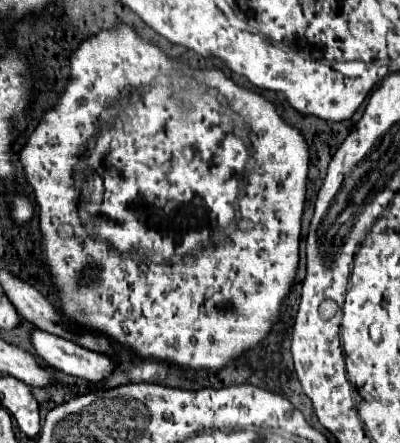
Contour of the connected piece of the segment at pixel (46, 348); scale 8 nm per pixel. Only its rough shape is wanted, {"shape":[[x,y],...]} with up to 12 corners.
{"shape":[[34,328],[30,340],[50,368],[90,382],[112,372],[108,356]]}

